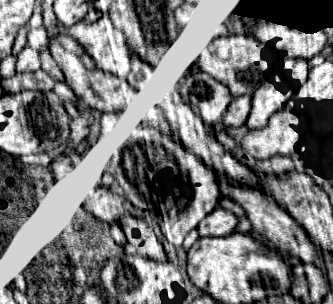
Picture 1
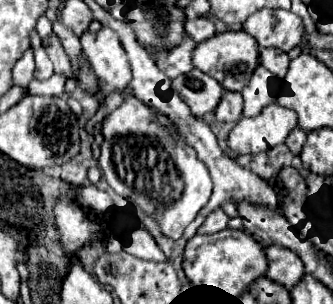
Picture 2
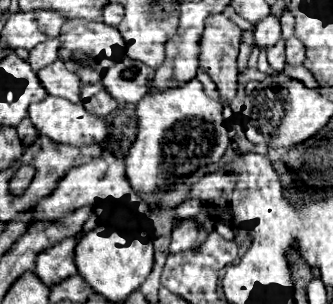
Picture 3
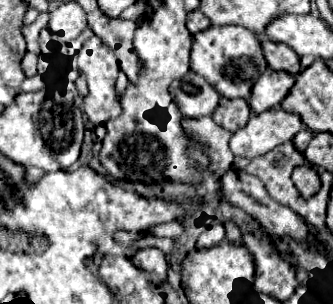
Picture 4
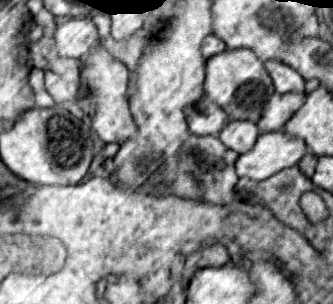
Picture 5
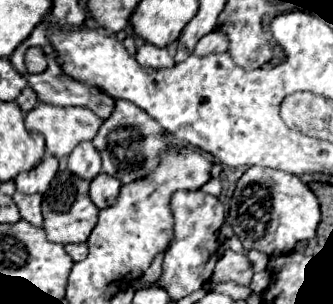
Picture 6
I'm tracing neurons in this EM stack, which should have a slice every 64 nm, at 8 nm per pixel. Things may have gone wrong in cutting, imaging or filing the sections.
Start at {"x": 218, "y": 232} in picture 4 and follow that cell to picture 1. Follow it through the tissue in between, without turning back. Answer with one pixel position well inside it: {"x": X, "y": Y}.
{"x": 221, "y": 222}

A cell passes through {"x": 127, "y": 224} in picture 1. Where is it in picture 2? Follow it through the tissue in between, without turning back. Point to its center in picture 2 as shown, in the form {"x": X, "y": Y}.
{"x": 137, "y": 242}

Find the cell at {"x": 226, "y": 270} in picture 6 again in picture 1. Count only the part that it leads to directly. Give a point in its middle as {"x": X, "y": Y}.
{"x": 28, "y": 60}

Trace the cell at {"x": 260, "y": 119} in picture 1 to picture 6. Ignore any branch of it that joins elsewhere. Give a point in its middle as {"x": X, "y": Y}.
{"x": 40, "y": 178}

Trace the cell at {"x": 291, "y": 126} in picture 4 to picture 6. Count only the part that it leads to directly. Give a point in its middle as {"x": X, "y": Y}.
{"x": 59, "y": 128}

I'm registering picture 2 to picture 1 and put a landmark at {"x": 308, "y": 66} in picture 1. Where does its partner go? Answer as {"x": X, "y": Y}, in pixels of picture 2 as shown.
{"x": 288, "y": 56}

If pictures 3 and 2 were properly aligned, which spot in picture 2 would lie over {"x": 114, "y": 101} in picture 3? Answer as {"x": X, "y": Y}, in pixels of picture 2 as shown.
{"x": 214, "y": 112}

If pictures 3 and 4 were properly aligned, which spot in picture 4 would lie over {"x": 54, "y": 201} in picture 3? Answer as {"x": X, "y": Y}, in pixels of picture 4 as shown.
{"x": 273, "y": 205}

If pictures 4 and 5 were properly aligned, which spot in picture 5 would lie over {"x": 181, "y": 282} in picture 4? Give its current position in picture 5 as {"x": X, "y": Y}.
{"x": 187, "y": 297}

